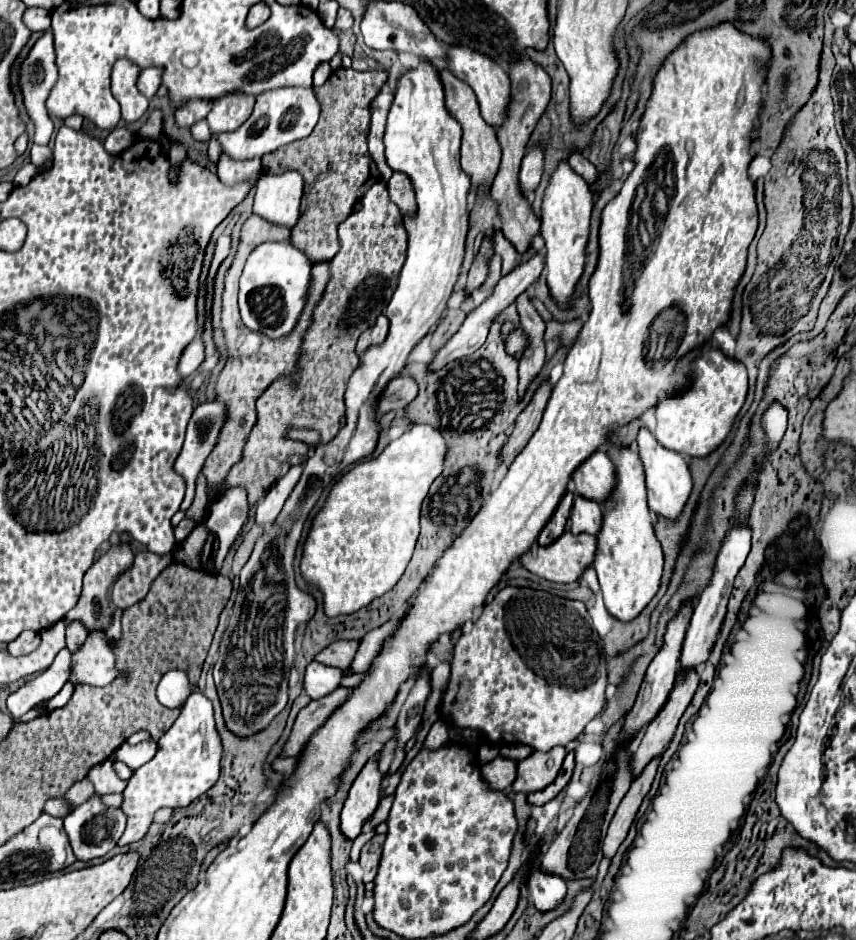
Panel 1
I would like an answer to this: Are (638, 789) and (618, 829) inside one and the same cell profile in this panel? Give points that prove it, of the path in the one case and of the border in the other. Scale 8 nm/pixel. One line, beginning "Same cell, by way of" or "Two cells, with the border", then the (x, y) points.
Same cell, by way of (626, 809)

